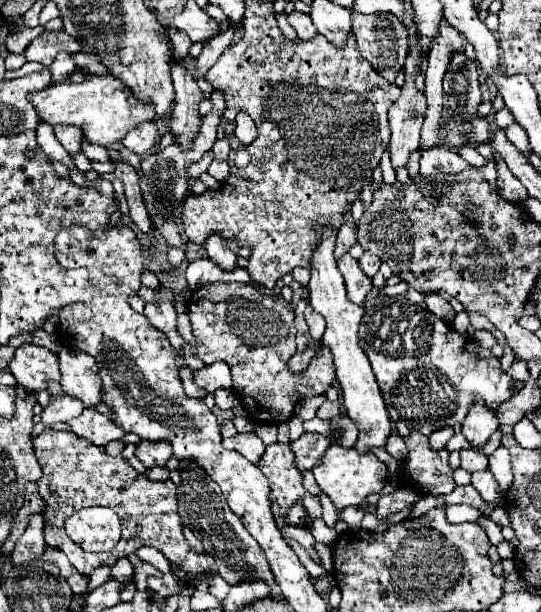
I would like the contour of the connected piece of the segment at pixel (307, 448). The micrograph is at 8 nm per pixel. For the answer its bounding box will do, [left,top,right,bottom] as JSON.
[290,432,338,472]

